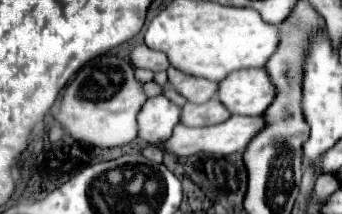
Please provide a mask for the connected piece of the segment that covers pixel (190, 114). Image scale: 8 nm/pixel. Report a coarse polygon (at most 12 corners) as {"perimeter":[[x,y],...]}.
{"perimeter":[[218,99],[182,107],[182,125],[216,125],[230,117]]}

